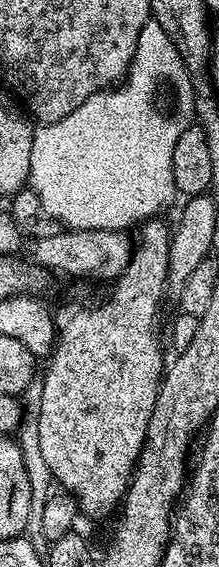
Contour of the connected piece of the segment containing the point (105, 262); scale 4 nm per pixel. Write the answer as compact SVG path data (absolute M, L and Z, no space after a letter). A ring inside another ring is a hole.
M119 228L104 230L58 230L53 236L41 236L32 248L33 265L49 273L66 272L70 276L101 276L113 281L124 272L134 251L134 240Z

